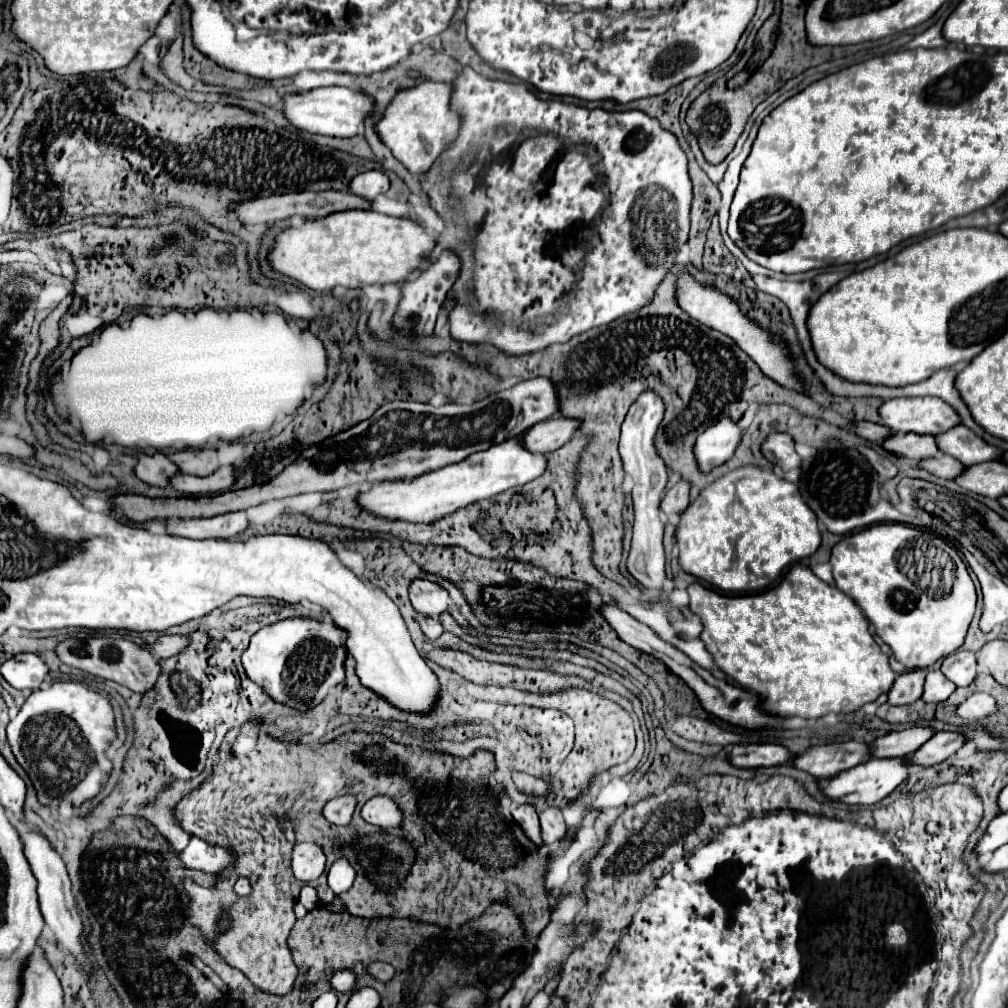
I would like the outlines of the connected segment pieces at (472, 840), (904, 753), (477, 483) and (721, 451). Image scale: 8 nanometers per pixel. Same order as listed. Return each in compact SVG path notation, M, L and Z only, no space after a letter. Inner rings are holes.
M235 731L227 735L227 739L223 741L219 749L219 763L213 767L213 775L199 789L195 789L191 795L187 795L181 801L181 807L175 809L175 815L189 835L197 835L211 845L223 845L223 847L229 845L235 857L233 877L247 877L251 883L253 891L247 897L239 897L233 891L235 881L217 881L217 905L219 905L217 911L223 911L223 909L229 911L233 921L227 933L221 933L221 935L217 933L217 921L219 921L217 913L213 913L213 921L191 921L191 925L201 929L205 937L213 941L215 951L223 955L223 959L231 967L237 967L239 971L243 971L249 977L249 981L257 985L259 989L267 993L291 993L297 977L297 967L291 959L287 937L297 920L294 908L291 906L297 902L300 890L305 883L293 877L293 871L291 871L293 843L285 839L285 835L281 833L277 825L277 819L285 813L289 813L289 817L295 821L297 843L311 841L317 845L325 845L327 867L333 865L333 861L341 855L343 847L349 845L349 837L355 837L355 833L367 835L377 831L375 825L369 825L361 819L361 811L359 811L367 803L367 799L375 797L375 793L385 793L399 807L403 807L405 817L413 817L413 821L407 825L421 825L421 829L415 827L415 833L411 831L411 835L415 837L421 835L421 839L417 839L415 843L417 861L413 865L413 871L407 875L407 879L395 893L387 895L379 891L377 887L373 887L365 879L363 869L357 863L357 881L353 883L349 891L341 895L335 895L329 889L327 869L317 881L313 881L315 891L319 891L321 903L333 903L335 897L339 897L351 915L409 917L423 923L435 923L447 929L459 929L467 921L479 917L489 905L505 903L513 907L513 911L519 915L527 937L537 937L549 923L549 901L547 901L549 891L545 889L545 883L543 883L545 867L535 867L537 847L521 833L521 827L513 821L509 813L509 797L499 785L495 791L495 779L493 779L495 761L489 751L477 751L469 759L459 759L451 755L431 753L425 749L415 751L413 747L403 747L393 743L385 735L367 735L367 733L345 733L337 741L325 743L317 749L317 747L305 747L299 743L287 745L261 733L257 747L249 753L249 757L243 757L241 761L229 749L233 735ZM349 787L355 789L359 805L353 815L353 821L347 827L337 827L323 817L321 805L325 805L339 793L347 791Z
M909 727L879 737L873 745L875 757L911 757L925 741L935 735L933 727Z
M517 435L513 439L489 447L487 451L473 453L465 461L423 473L413 479L375 483L367 493L359 493L357 497L361 497L361 505L365 505L365 509L377 515L405 519L405 521L419 521L419 523L437 521L447 513L453 513L465 505L493 497L511 487L521 487L541 477L547 469L547 461L545 461L547 457L541 453L527 451L521 439L523 437Z
M723 417L715 425L705 429L705 433L697 437L697 445L695 445L699 467L707 473L713 467L731 459L737 445L741 443L741 435L743 431L739 429L737 421L733 421L731 417Z

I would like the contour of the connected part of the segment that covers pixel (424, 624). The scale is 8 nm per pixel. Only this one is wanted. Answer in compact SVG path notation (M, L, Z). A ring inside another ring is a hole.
M423 619L423 621L421 621L421 631L423 631L423 635L425 635L429 641L435 641L435 639L441 637L443 627L441 627L439 619Z

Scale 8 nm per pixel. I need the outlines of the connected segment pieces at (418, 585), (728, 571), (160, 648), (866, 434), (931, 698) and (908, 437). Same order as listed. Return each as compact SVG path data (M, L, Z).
M417 579L409 587L409 601L419 617L439 617L449 607L449 593L425 579Z
M739 467L707 485L679 515L675 529L679 565L721 591L757 593L767 589L781 571L809 555L821 543L817 519L801 501L797 485L779 479L773 471Z
M163 635L155 645L147 645L145 649L155 651L157 659L165 659L165 657L173 657L177 653L181 653L191 639L187 639L185 635Z
M857 421L855 423L855 433L859 435L859 437L863 437L863 439L867 439L867 441L885 441L885 439L889 439L893 433L891 433L891 429L889 427L885 427L885 425L881 425L881 423L869 423L869 421Z
M929 669L927 679L925 679L925 691L921 699L925 703L939 703L939 701L945 701L953 691L955 691L955 685L941 671Z
M899 433L893 441L883 443L883 447L899 457L909 461L923 461L939 455L939 447L933 435L917 435L917 433Z

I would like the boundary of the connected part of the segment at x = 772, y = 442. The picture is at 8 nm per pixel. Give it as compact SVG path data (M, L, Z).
M787 433L767 435L761 445L761 451L773 465L779 465L783 471L797 469L801 465L801 459L793 447L793 439Z

